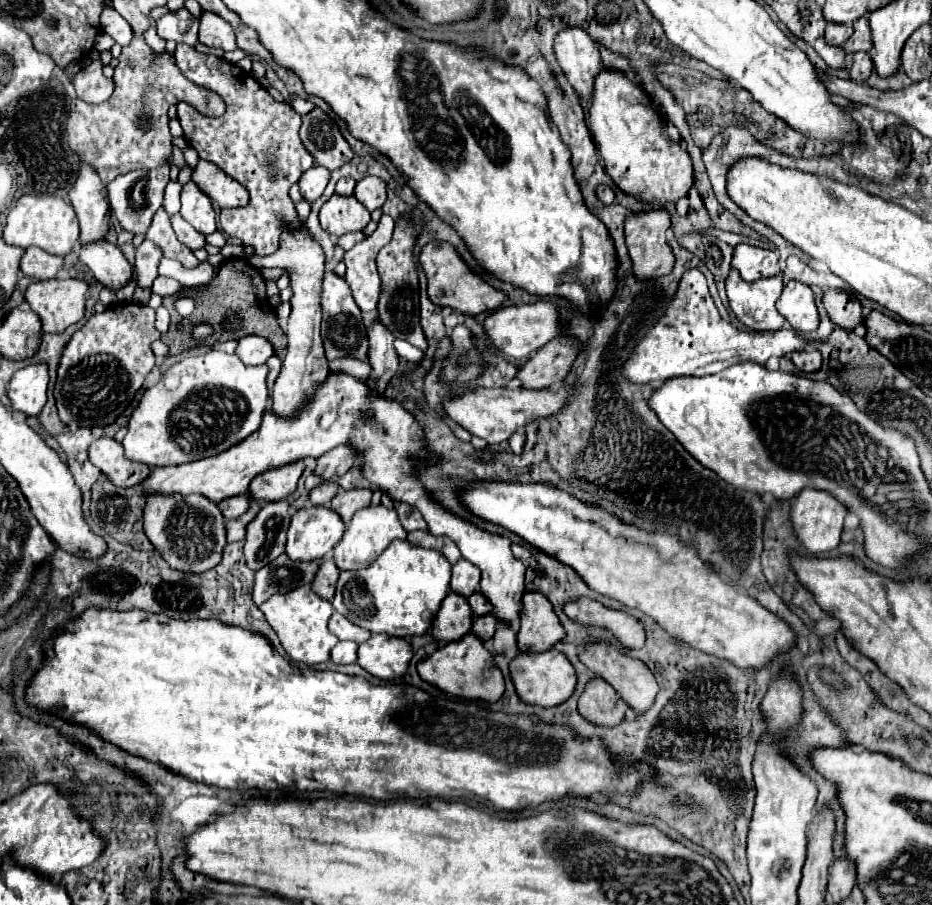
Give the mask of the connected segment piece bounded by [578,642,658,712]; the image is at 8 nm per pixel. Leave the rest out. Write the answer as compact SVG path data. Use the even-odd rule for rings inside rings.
M588 642L588 644L584 644L584 650L580 652L578 658L596 676L604 678L636 712L644 712L654 702L654 696L658 694L658 684L654 680L654 674L650 672L650 668L642 660L632 658L628 654L622 654L610 642Z

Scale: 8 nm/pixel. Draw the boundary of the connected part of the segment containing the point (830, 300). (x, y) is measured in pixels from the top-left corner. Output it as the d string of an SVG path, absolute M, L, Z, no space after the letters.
M828 290L824 294L824 308L826 308L830 320L844 330L854 330L856 326L860 326L864 322L862 304L850 292Z

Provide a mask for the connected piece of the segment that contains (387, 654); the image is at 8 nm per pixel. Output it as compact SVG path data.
M374 634L358 648L358 664L380 680L396 680L406 674L412 646L404 638Z

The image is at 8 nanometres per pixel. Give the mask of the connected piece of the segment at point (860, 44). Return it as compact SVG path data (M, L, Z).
M862 16L854 22L854 34L846 40L844 50L848 54L852 54L852 52L858 52L858 50L868 52L870 48L872 48L872 32L870 32L870 26L868 26L868 18Z

